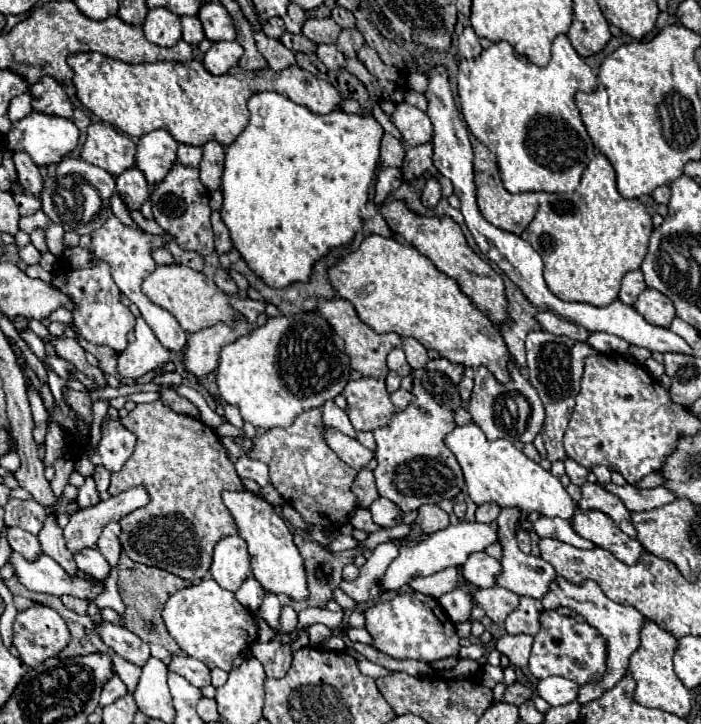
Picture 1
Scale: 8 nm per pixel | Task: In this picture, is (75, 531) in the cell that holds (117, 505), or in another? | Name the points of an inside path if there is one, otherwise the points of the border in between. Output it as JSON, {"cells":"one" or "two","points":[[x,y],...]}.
{"cells":"one","points":[[94,516]]}

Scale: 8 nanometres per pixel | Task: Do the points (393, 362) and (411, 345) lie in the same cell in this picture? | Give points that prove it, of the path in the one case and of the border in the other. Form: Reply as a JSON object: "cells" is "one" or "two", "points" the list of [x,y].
{"cells":"two","points":[[401,347],[401,349],[405,352],[408,364],[413,368],[413,370]]}

